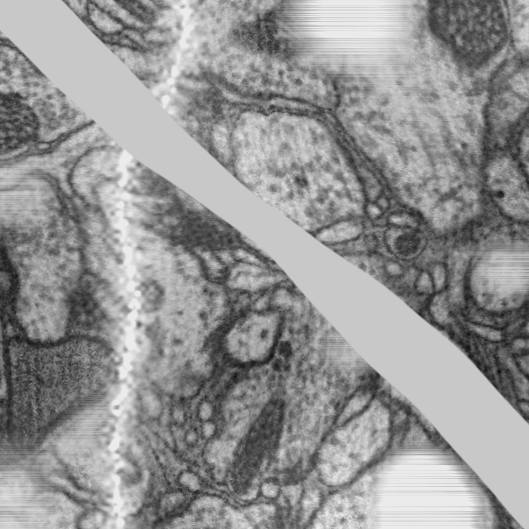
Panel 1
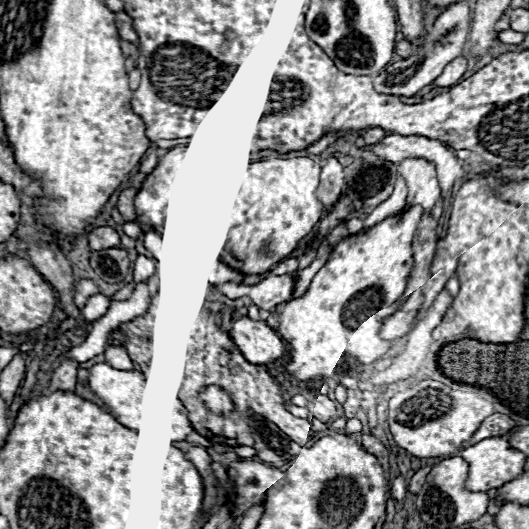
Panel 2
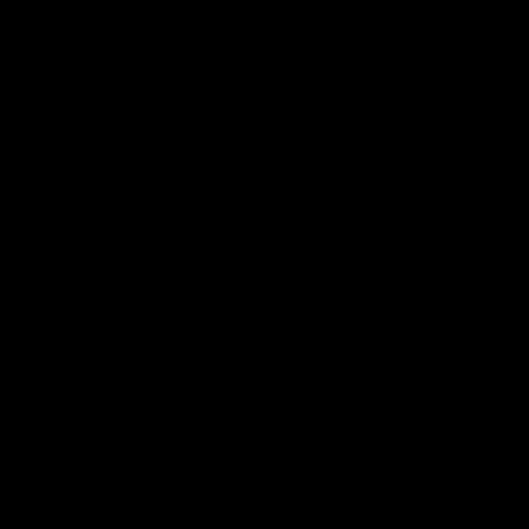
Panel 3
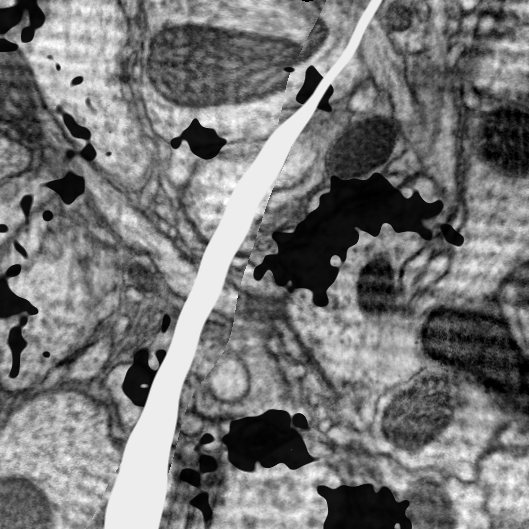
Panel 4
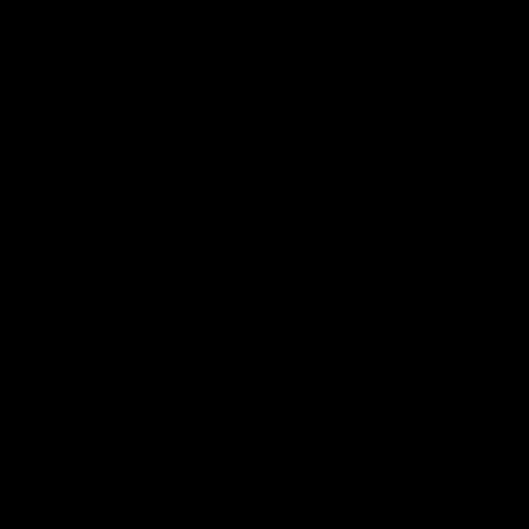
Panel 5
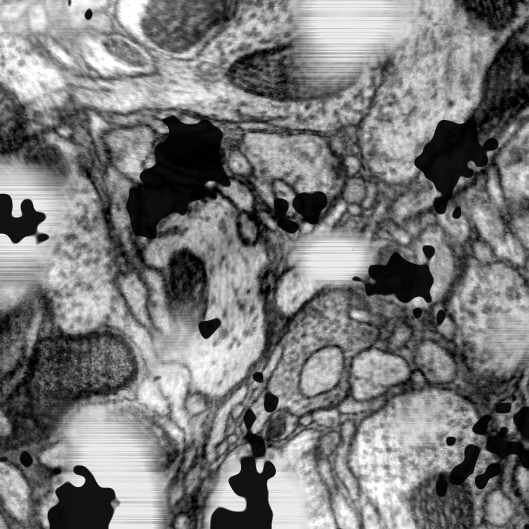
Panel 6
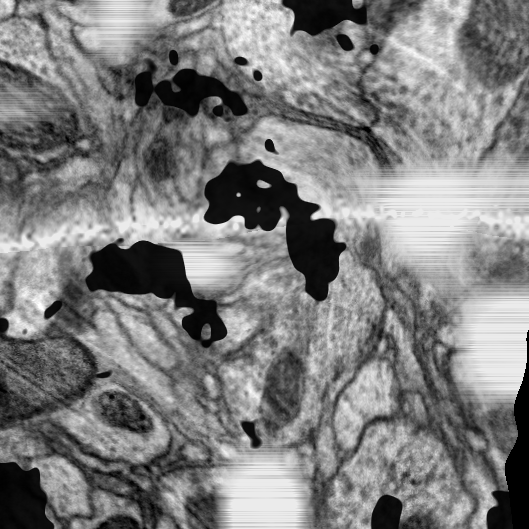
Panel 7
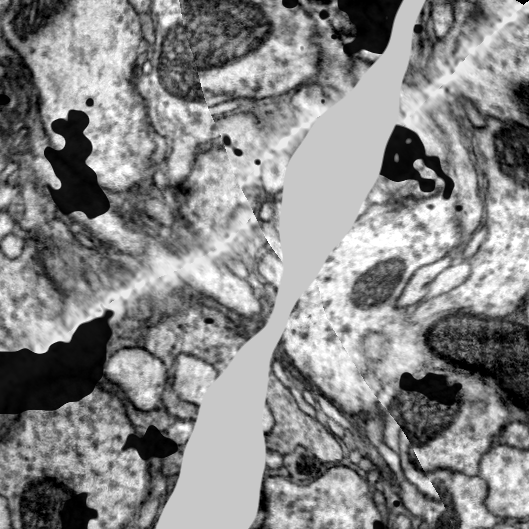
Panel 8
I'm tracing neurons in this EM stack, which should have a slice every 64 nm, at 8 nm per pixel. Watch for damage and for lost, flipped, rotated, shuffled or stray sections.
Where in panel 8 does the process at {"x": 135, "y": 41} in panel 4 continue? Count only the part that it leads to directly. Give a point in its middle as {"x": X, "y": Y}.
{"x": 146, "y": 24}

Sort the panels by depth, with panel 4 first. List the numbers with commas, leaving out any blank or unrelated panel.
4, 8, 6, 2, 1, 7

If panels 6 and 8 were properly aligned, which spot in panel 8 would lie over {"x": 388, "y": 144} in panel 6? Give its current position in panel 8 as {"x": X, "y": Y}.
{"x": 126, "y": 158}

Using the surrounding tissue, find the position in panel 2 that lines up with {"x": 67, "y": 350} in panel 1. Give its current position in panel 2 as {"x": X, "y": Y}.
{"x": 476, "y": 349}

